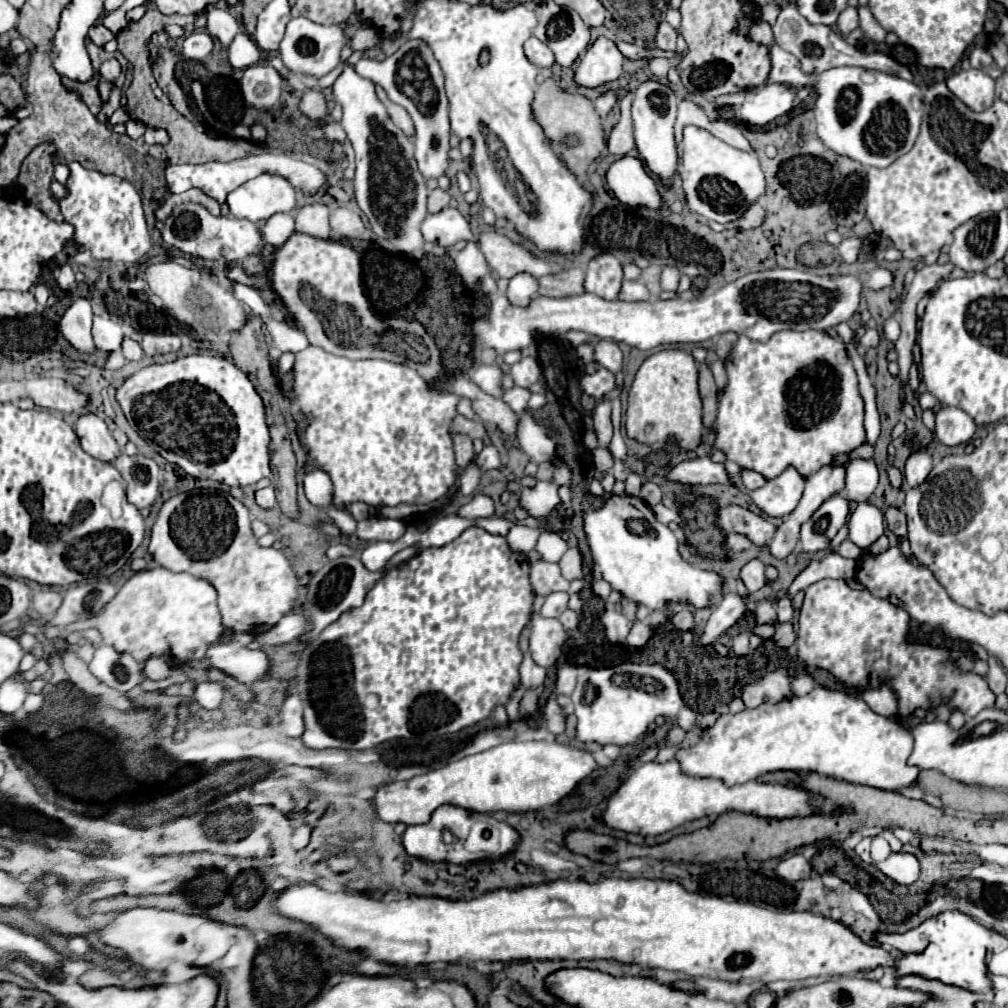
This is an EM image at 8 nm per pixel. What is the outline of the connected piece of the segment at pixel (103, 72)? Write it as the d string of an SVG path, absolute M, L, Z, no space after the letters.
M115 58L107 60L99 68L99 86L97 88L113 88L113 80L117 80L121 74L121 66Z

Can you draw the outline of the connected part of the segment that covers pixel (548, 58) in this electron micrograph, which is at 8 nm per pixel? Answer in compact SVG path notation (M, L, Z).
M531 36L525 42L525 56L539 68L551 68L555 64L555 56L549 50L549 46L543 44L541 40L537 40L535 36Z

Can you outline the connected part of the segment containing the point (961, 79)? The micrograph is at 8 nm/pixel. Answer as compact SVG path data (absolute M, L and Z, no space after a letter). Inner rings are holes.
M961 70L947 78L947 88L975 112L987 110L995 100L995 80L985 70Z

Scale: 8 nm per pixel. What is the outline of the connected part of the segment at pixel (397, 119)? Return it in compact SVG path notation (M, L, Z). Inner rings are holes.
M393 102L387 104L387 110L389 110L389 116L395 122L395 126L399 126L407 136L411 136L413 134L413 126L411 126L411 118L409 118L407 110L403 110L403 106L393 104Z

